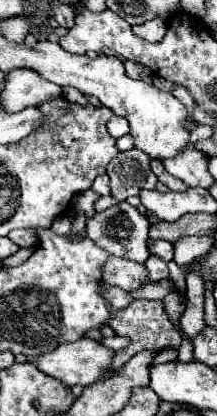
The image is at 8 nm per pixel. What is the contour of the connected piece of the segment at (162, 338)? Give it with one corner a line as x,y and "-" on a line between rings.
133,300
127,308
115,312
115,316
111,318
111,324
109,326
115,330
117,336
131,338
131,344
125,350
115,352
113,364
111,364
111,370
113,372
117,372
137,352
143,352
143,350
159,352
159,350
165,350
167,346
179,348
179,344
181,344
181,334
179,334
179,330
175,326
171,326
169,316
167,316
161,300

